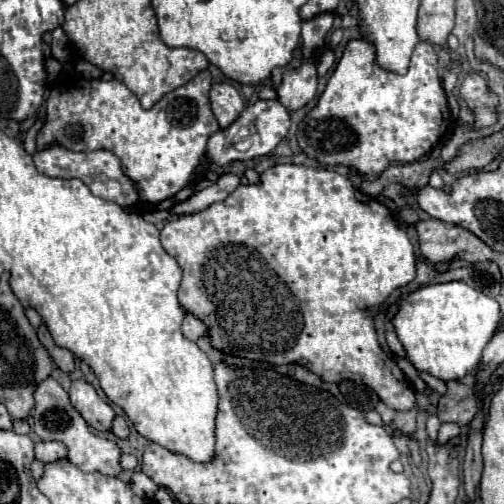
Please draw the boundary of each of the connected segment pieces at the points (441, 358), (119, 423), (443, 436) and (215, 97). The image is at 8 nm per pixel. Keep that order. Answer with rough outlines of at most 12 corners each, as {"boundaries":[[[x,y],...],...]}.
{"boundaries":[[[461,281],[425,285],[393,319],[437,379],[481,363],[499,303]],[[123,415],[113,419],[111,431],[125,439],[129,427]],[[441,425],[439,443],[445,445],[461,433],[459,425]],[[231,83],[211,87],[211,109],[221,129],[243,111]]]}

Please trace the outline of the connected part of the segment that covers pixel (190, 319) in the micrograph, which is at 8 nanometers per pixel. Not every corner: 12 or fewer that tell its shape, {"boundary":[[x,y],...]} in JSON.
{"boundary":[[185,315],[181,331],[187,339],[197,341],[207,335],[205,323]]}

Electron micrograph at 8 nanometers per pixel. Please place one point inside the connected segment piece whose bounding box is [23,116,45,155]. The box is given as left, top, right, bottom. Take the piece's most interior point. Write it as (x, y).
(29, 145)

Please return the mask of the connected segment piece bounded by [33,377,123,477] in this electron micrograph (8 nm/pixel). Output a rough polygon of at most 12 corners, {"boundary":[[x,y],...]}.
{"boundary":[[53,379],[35,391],[33,429],[63,441],[81,471],[117,477],[121,449],[95,435]]}

